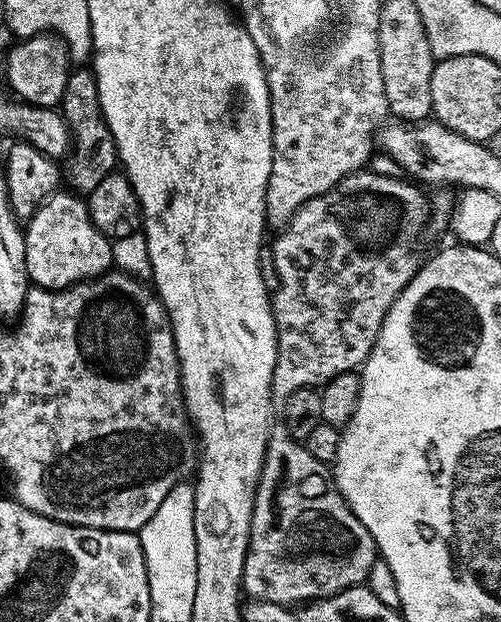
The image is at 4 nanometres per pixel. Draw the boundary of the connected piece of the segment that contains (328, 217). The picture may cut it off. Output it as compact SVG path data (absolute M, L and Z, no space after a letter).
M369 172L351 173L331 191L327 191L323 195L311 199L303 207L299 207L299 211L295 211L293 218L278 232L281 234L274 241L271 241L273 267L277 273L277 284L271 293L273 318L277 328L277 358L275 359L275 375L273 376L274 402L283 403L291 395L295 395L295 391L317 389L326 385L331 379L335 379L335 375L360 370L379 339L379 331L383 327L383 319L387 315L387 311L395 303L397 296L405 290L407 283L411 283L411 279L423 264L423 257L417 254L417 240L421 237L421 228L424 227L425 220L427 222L430 220L430 202L427 197L420 193L422 190L412 180L402 179L400 176L397 176L398 178L384 177L381 173Z

